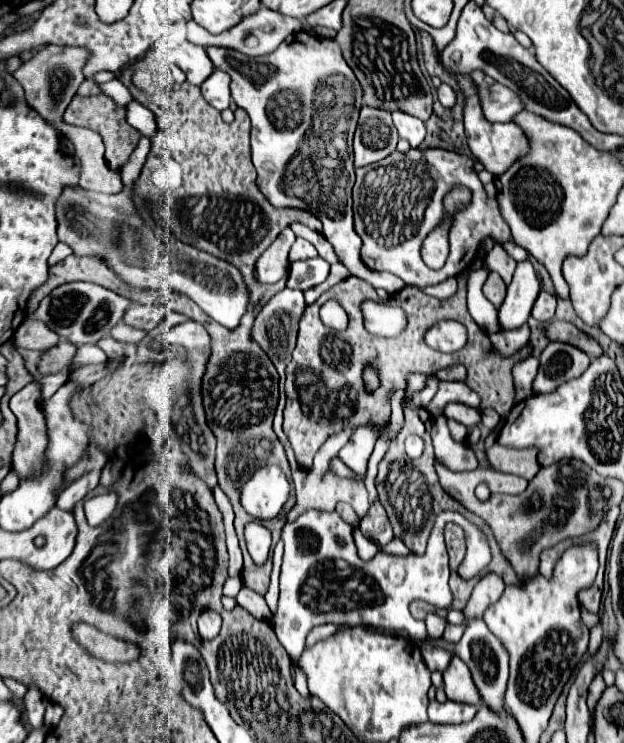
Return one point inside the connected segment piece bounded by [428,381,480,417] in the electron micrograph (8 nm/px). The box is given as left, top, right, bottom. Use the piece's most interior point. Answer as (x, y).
(449, 391)

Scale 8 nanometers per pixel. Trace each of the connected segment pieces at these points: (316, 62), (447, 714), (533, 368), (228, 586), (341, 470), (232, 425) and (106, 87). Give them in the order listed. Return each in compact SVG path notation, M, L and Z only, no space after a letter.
M296 33L280 43L280 47L268 55L248 57L238 51L224 47L208 47L208 57L216 69L224 69L232 75L232 99L244 109L252 121L252 163L258 171L258 189L268 199L270 205L280 209L306 209L324 223L324 237L332 243L340 263L376 289L382 287L393 295L406 284L391 273L374 273L364 267L360 259L360 237L354 231L352 223L352 185L354 185L354 165L352 165L352 135L356 129L358 113L362 107L362 87L346 65L342 51L334 39L312 37L308 33Z
M432 701L428 705L430 723L440 723L440 725L464 723L464 721L470 721L474 715L476 715L476 705L466 705L456 701L446 701L446 703Z
M534 355L518 361L512 367L512 379L516 387L516 401L524 401L532 395L532 379L536 377L538 371L538 359Z
M228 577L228 581L224 583L224 591L222 591L222 595L226 595L226 597L236 597L238 591L240 591L240 587L242 587L240 577Z
M334 457L334 459L330 461L330 471L332 471L334 475L338 475L338 477L344 477L344 479L356 479L356 481L364 479L364 477L360 477L360 475L352 475L352 469L348 469L338 457Z
M172 293L172 311L182 313L196 323L202 323L212 337L212 353L206 365L206 373L202 377L202 403L204 403L208 427L212 429L218 441L218 447L216 447L218 485L228 495L234 507L234 513L236 513L234 527L236 527L238 537L242 537L246 511L242 509L240 499L238 499L240 461L248 461L250 457L248 451L256 451L256 457L258 455L262 457L266 453L266 461L272 461L284 473L290 473L284 449L272 431L272 417L278 405L278 371L268 359L268 355L264 355L264 351L258 347L258 343L250 339L250 305L242 317L242 327L226 329L218 325L216 321L210 321L204 315L204 311L200 311L196 303L190 303L190 299L186 299L186 296Z
M112 79L112 81L108 81L108 83L100 83L100 91L104 93L104 95L108 95L116 105L120 105L120 107L126 107L130 101L132 101L132 95L130 95L130 91L118 81L118 79Z

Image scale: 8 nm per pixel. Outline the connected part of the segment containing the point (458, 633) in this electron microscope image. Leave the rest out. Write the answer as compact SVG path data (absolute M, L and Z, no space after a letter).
M466 623L464 625L446 625L446 631L443 633L443 639L448 642L457 643L466 629Z

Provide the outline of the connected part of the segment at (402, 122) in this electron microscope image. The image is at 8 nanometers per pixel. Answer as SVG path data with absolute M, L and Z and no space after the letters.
M392 111L392 119L394 119L394 125L398 129L400 139L406 139L412 149L418 149L422 145L424 137L426 137L424 123L420 119L410 117L410 115L404 115L400 111Z

